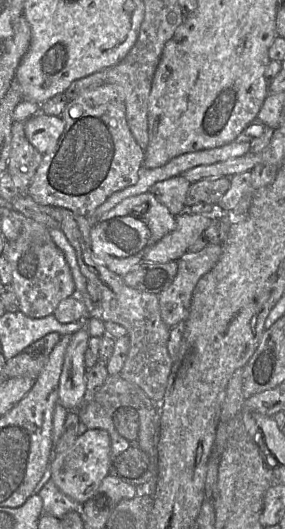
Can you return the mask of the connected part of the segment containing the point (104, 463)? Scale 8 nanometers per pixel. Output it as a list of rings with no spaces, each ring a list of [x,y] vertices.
[[[87,429],[67,450],[56,454],[51,463],[50,479],[61,492],[84,504],[109,475],[110,456],[111,440],[108,432],[103,429]]]

